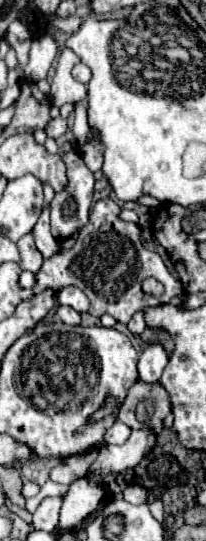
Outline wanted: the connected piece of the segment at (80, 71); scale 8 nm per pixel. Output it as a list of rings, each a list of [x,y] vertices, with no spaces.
[[[77,64],[77,66],[73,66],[73,70],[71,70],[71,76],[77,80],[77,82],[81,82],[81,84],[87,84],[89,80],[91,80],[91,70],[85,66],[85,64]]]

